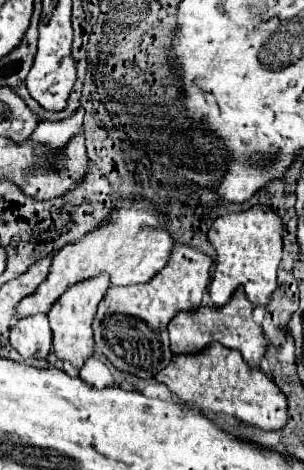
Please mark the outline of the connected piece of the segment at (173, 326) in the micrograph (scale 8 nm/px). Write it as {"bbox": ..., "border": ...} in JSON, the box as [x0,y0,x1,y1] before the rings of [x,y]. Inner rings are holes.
{"bbox":[168,287,266,367],"border":[[[238,287],[236,293],[232,295],[230,303],[226,303],[224,307],[200,307],[196,313],[178,313],[178,317],[174,317],[174,321],[170,321],[168,331],[170,331],[170,345],[172,345],[172,353],[180,355],[180,353],[202,353],[210,343],[218,341],[224,347],[230,349],[238,349],[244,357],[244,361],[250,367],[260,367],[262,359],[266,357],[266,337],[262,333],[262,327],[254,323],[252,319],[252,305],[244,295],[244,289]]]}

